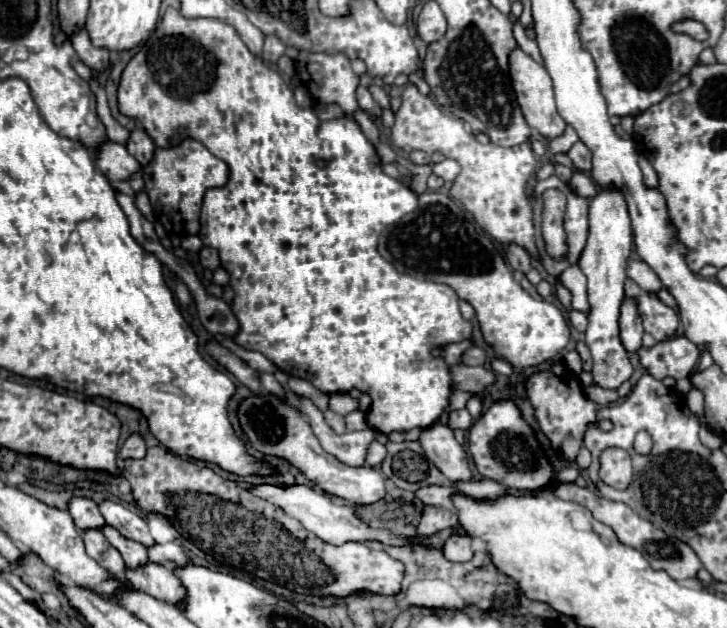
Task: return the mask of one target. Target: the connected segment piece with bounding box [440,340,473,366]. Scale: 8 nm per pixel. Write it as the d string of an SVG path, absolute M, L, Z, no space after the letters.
M465 340L460 343L441 346L441 358L444 359L444 361L450 366L459 365L461 364L462 353L472 345L473 344L471 340Z

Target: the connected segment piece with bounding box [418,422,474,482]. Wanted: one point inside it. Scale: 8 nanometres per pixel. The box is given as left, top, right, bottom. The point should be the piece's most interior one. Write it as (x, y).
(438, 442)

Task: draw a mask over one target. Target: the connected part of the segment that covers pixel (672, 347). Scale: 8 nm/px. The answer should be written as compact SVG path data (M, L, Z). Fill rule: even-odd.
M684 334L674 336L670 340L662 340L652 348L640 348L638 352L640 364L658 380L672 376L676 380L690 378L700 358L698 346L688 340Z

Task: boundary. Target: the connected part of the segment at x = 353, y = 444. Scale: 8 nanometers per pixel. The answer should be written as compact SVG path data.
M300 398L300 412L308 416L316 438L320 440L322 448L328 454L334 454L342 464L356 466L356 468L364 466L368 448L376 440L374 430L358 430L358 432L346 432L346 434L338 436L326 424L322 412L306 398Z

